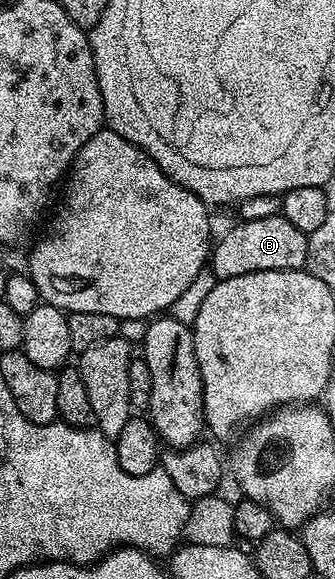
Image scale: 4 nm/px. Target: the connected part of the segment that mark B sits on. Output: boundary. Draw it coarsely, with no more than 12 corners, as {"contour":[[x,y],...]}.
{"contour":[[282,213],[239,221],[209,255],[216,280],[307,266]]}

